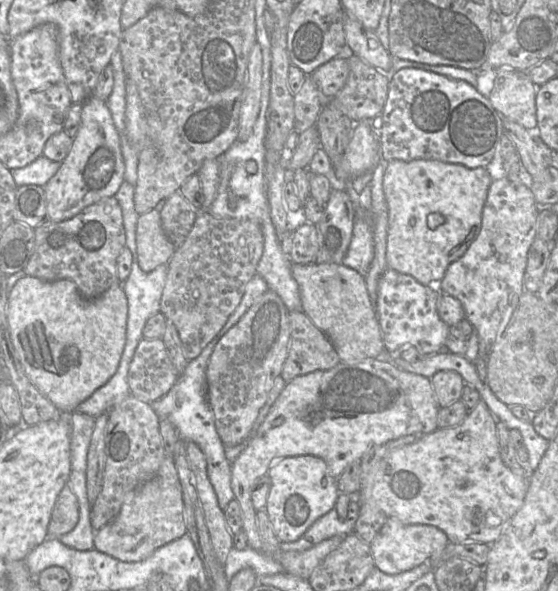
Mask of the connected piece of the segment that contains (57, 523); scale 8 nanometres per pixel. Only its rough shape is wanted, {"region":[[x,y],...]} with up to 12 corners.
{"region":[[68,484],[52,511],[47,539],[60,539],[78,521],[78,500]]}

